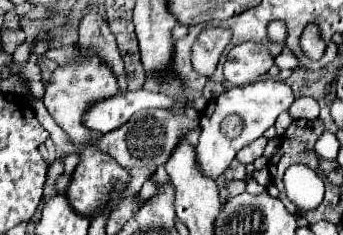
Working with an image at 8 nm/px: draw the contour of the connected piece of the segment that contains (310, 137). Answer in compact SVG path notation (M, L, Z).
M295 120L281 138L281 154L279 154L277 166L269 168L271 180L280 190L279 199L291 213L299 212L299 208L290 201L284 191L284 186L281 186L283 184L283 180L281 180L283 172L287 170L287 166L291 166L295 162L301 162L307 166L317 166L317 158L307 156L305 148L313 146L321 134L323 134L323 122L321 120Z

